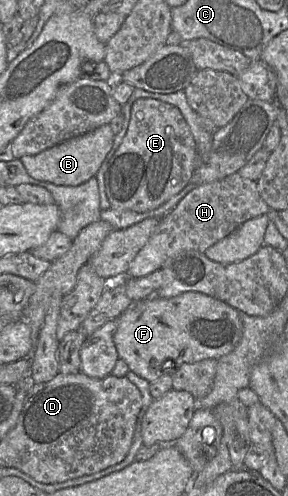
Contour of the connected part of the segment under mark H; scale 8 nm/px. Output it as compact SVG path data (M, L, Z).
M237 172L221 180L197 186L160 220L146 244L130 262L125 277L144 277L159 270L168 259L181 252L204 253L244 222L267 214L269 210L270 207L258 192L256 181L243 178Z

